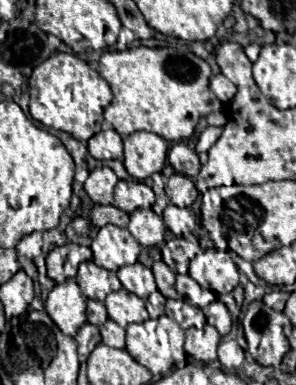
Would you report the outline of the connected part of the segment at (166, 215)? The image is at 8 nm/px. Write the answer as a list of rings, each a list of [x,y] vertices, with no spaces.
[[[168,205],[162,213],[162,219],[176,237],[182,237],[184,233],[192,231],[194,225],[196,225],[194,213],[190,209],[182,209],[182,207],[176,207],[176,205]]]

